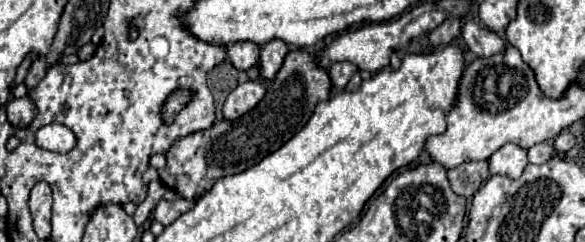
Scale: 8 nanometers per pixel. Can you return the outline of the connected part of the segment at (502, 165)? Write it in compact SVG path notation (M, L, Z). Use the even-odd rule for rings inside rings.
M505 144L489 158L491 174L503 174L509 178L519 178L527 164L527 150L517 144Z

